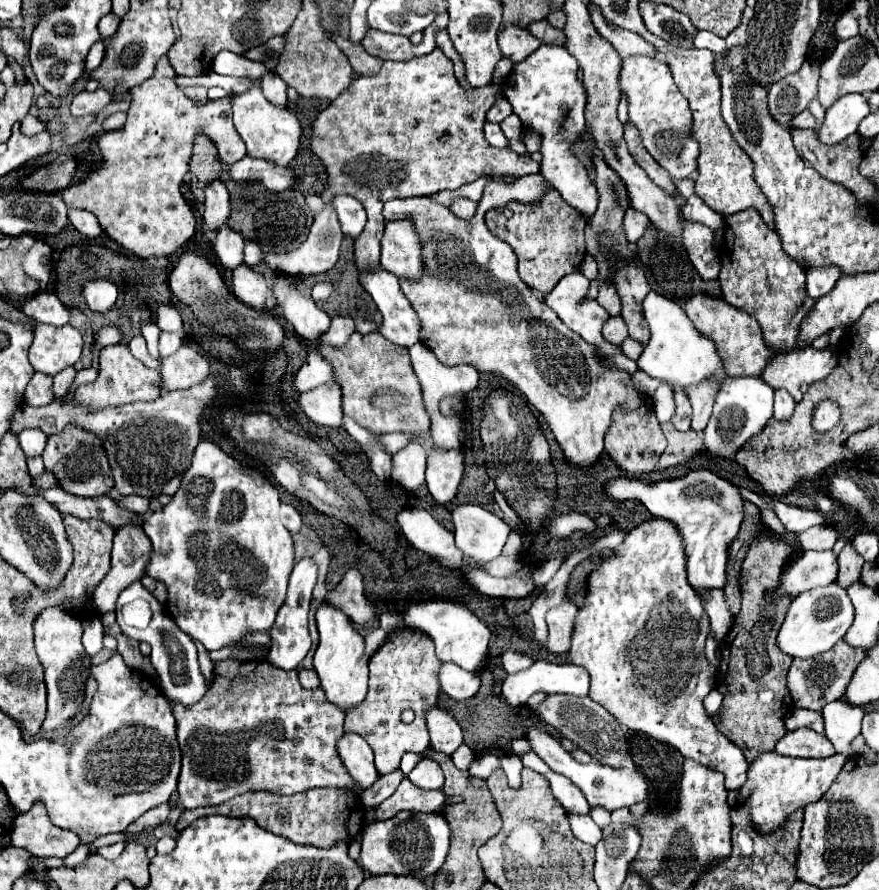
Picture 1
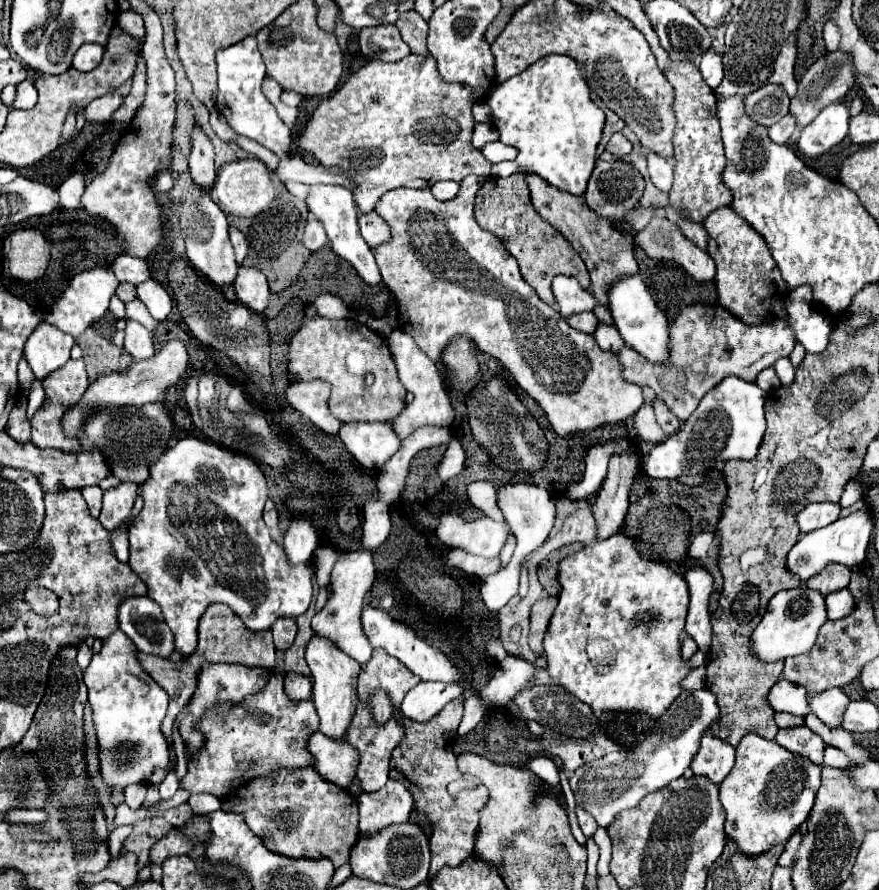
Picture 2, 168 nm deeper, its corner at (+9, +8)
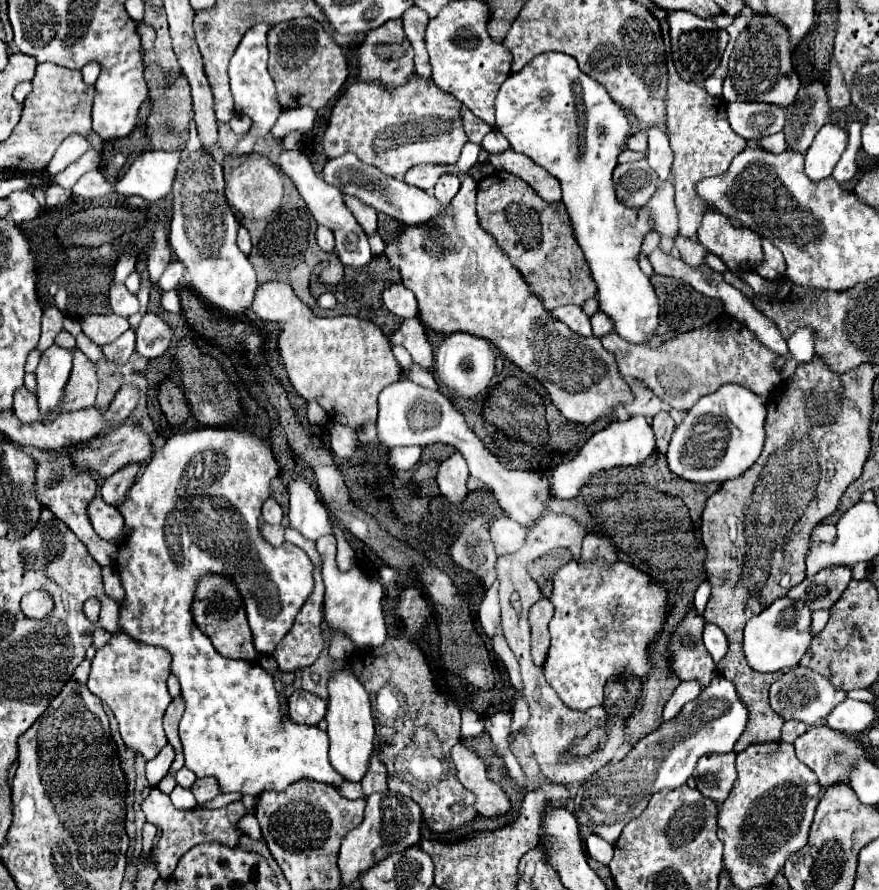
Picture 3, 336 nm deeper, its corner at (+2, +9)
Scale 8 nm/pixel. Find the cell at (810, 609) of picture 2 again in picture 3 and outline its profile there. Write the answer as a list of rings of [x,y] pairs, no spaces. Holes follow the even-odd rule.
[[[779,598],[759,616],[751,618],[745,626],[743,650],[749,666],[757,672],[779,672],[799,664],[801,656],[811,644],[811,610],[803,602],[791,598]]]

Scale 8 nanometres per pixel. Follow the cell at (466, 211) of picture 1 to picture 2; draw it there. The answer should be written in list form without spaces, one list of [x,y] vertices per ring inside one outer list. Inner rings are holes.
[[[440,181],[430,191],[438,201],[450,201],[460,191],[460,183],[456,183],[456,181]]]

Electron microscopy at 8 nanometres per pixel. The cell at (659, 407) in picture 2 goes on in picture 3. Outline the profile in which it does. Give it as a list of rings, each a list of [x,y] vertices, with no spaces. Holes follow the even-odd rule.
[[[659,412],[655,418],[653,418],[653,424],[651,424],[653,432],[655,432],[655,448],[659,454],[665,454],[667,452],[667,444],[671,440],[671,434],[675,430],[675,422],[673,418],[667,414],[667,412]]]

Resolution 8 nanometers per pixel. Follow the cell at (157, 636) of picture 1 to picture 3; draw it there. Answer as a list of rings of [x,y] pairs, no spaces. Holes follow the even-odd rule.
[[[175,786],[175,788],[173,788],[171,800],[173,800],[173,806],[175,806],[175,808],[181,808],[181,810],[191,810],[191,808],[197,806],[193,792],[187,790],[187,788],[181,788],[181,786]]]

